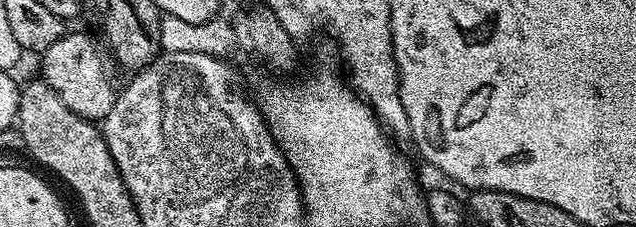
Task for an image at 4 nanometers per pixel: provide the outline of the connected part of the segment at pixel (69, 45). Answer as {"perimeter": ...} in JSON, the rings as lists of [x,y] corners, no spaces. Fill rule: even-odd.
{"perimeter":[[[67,31],[61,39],[57,39],[57,43],[42,50],[41,57],[41,79],[57,95],[57,99],[61,99],[61,103],[65,103],[73,115],[81,115],[81,119],[86,121],[103,122],[115,102],[117,85],[111,82],[107,74],[107,65],[103,62],[103,53],[98,43],[87,33]]]}

